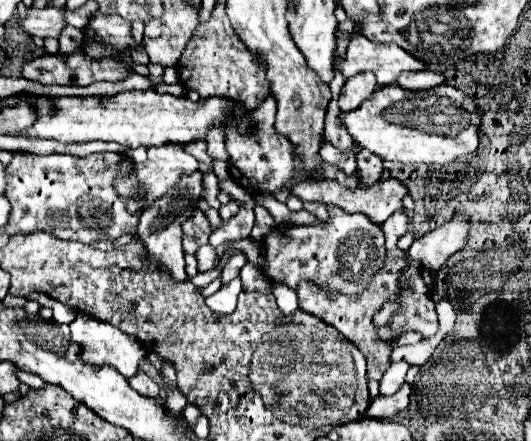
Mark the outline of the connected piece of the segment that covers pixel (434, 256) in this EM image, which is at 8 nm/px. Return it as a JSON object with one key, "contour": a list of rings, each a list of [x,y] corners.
{"contour":[[[454,214],[446,224],[438,226],[436,230],[416,238],[408,250],[408,256],[420,260],[424,268],[432,274],[440,270],[448,256],[462,250],[468,240],[470,230],[470,216],[468,214]]]}

